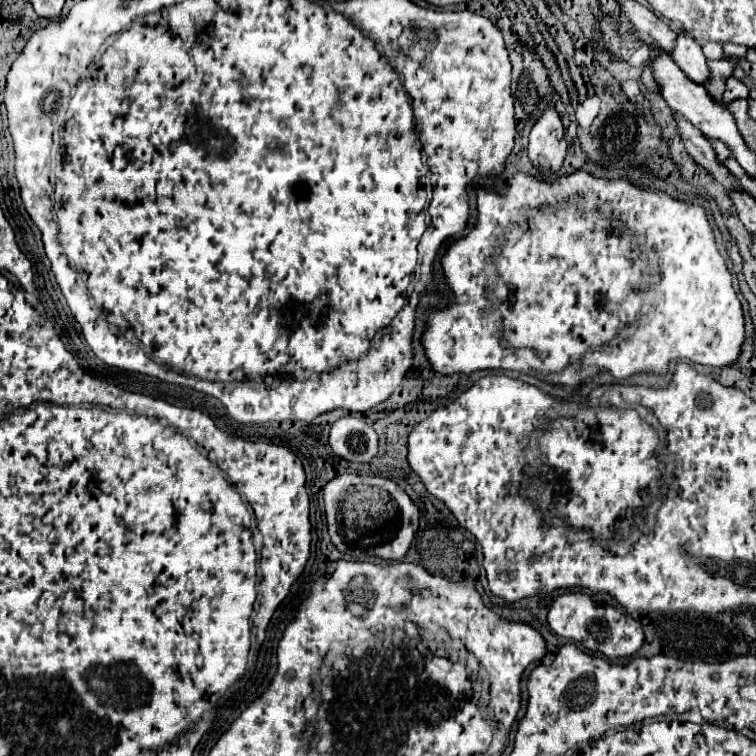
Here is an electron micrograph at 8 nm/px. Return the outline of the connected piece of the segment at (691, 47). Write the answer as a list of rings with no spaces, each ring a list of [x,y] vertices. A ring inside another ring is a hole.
[[[688,33],[678,35],[676,47],[672,51],[672,59],[686,73],[686,77],[692,79],[694,83],[704,85],[710,79],[710,69],[708,69],[706,57],[702,53],[702,47]]]

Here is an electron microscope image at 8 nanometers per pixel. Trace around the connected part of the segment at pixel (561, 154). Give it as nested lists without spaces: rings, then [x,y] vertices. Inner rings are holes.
[[[546,107],[546,111],[538,117],[530,131],[528,155],[534,165],[556,173],[566,157],[566,141],[564,127],[560,115],[554,107]]]

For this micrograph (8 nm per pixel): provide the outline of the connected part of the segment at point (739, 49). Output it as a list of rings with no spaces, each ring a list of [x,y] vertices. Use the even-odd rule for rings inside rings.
[[[722,43],[722,51],[724,51],[726,59],[744,57],[746,55],[746,47],[744,45],[736,45],[736,43]]]

